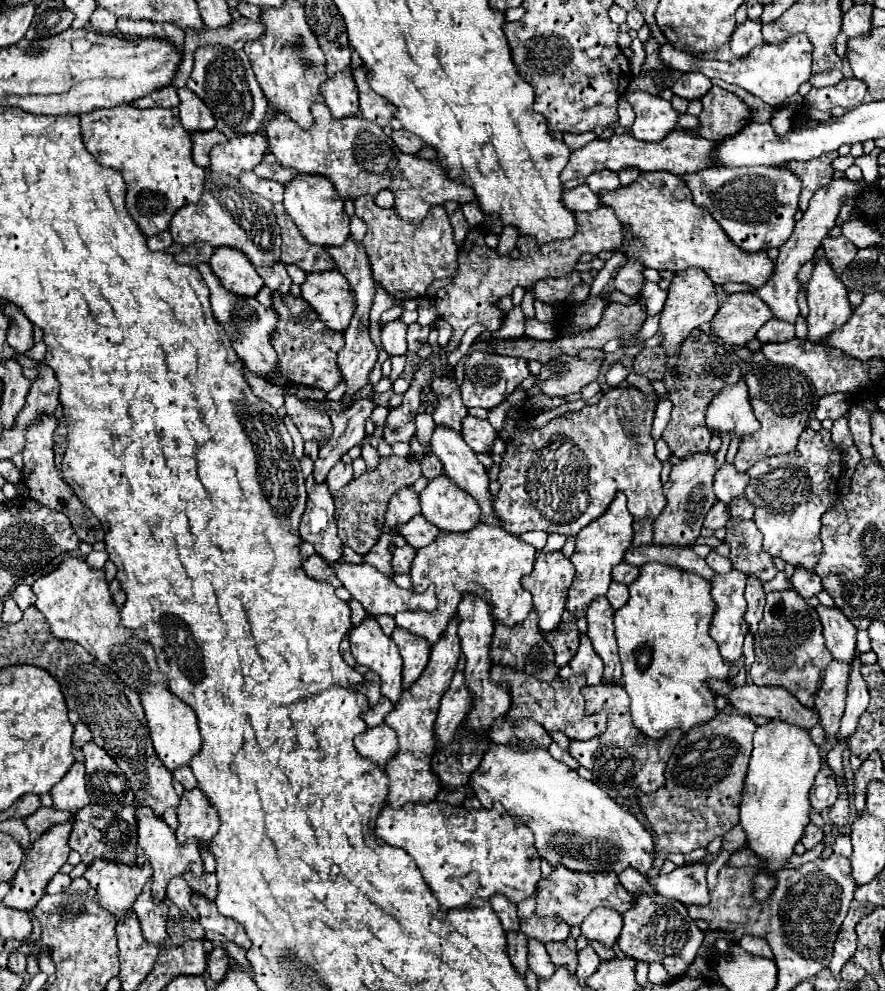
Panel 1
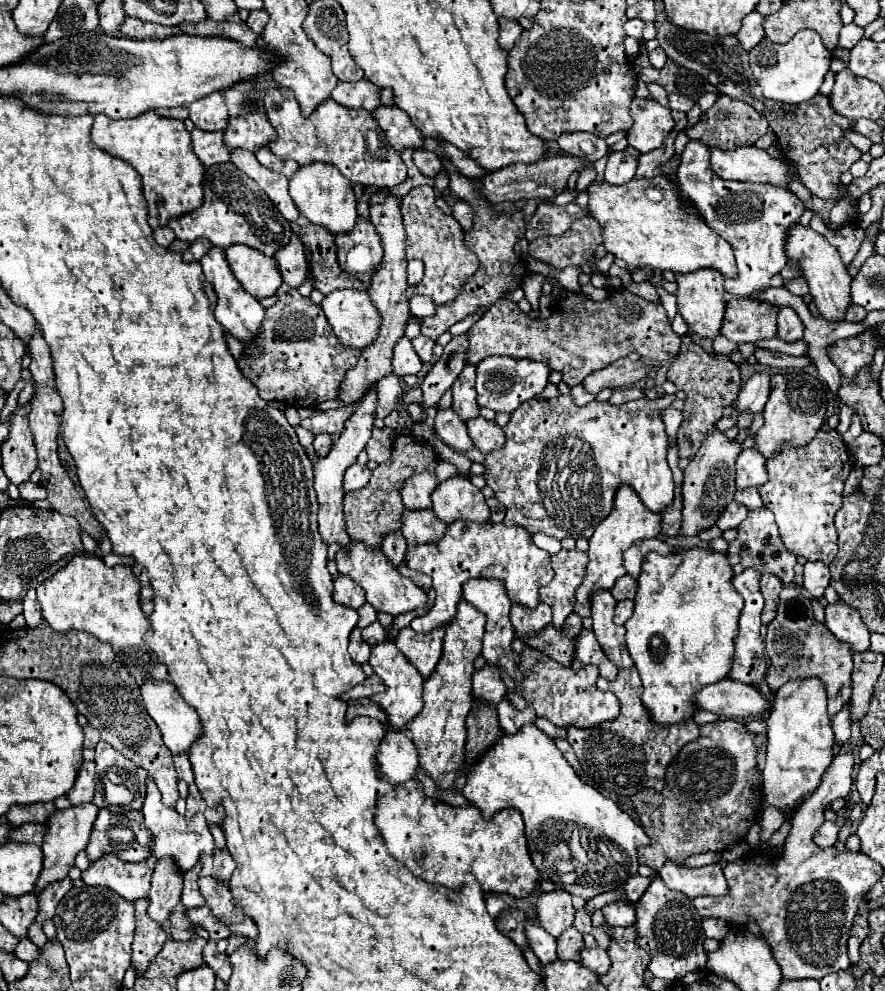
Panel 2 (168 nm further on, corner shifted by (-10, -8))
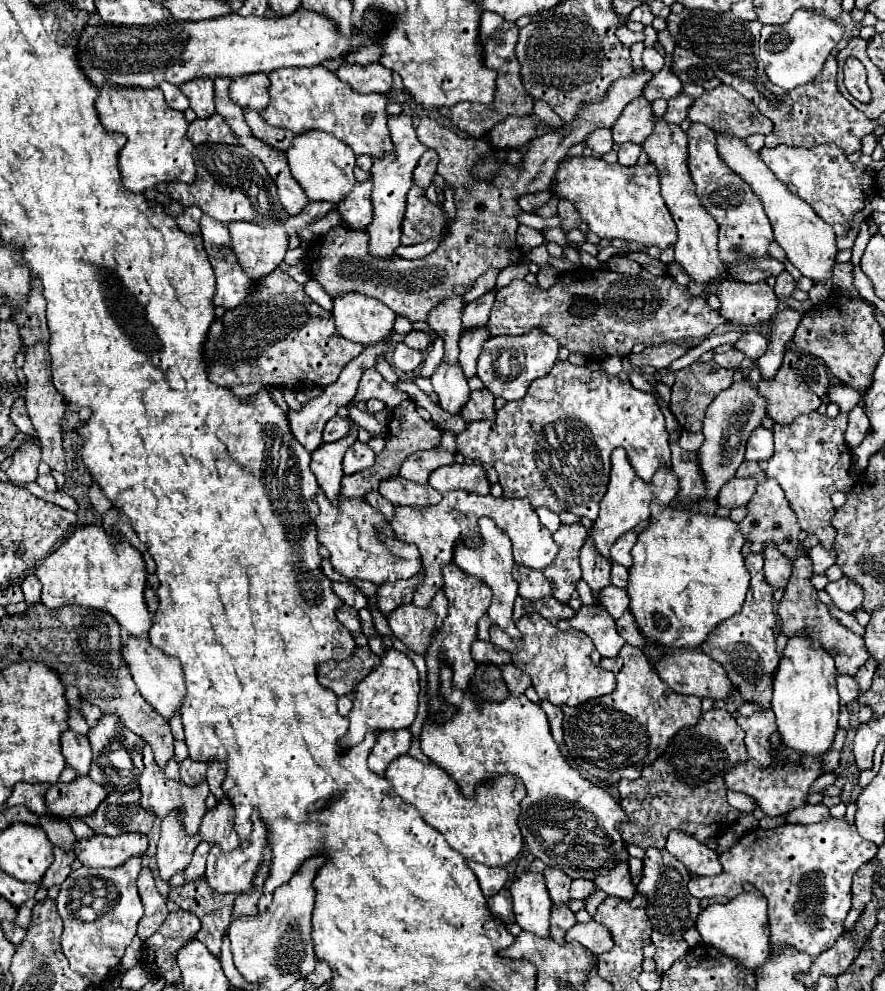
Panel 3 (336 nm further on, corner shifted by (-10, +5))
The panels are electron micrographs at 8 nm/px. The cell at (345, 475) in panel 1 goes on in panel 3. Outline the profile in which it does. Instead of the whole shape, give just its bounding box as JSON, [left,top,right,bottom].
[344,440,374,474]

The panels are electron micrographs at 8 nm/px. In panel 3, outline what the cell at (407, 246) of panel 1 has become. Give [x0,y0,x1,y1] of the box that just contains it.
[402,186,446,244]

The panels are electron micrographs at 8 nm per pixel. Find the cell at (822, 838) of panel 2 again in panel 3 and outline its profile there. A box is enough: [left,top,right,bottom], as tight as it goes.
[786,804,830,824]

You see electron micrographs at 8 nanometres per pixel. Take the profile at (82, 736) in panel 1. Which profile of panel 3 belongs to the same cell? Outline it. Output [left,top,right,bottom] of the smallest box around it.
[80,700,102,726]

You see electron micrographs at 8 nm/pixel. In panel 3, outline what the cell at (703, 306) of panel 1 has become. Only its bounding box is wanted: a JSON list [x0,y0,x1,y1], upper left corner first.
[642,116,724,284]

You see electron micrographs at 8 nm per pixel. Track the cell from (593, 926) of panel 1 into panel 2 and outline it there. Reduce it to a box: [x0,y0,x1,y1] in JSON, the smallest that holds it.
[602,903,636,927]

